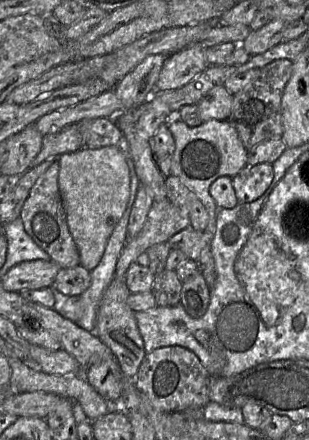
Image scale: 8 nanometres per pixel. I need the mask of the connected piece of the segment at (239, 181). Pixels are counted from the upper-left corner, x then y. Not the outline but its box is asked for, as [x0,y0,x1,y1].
[232,163,274,202]

